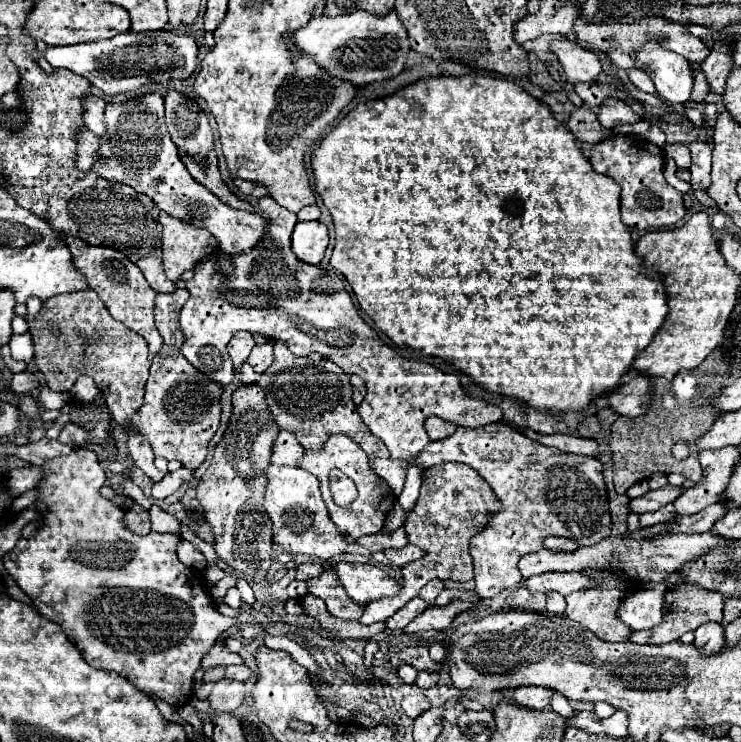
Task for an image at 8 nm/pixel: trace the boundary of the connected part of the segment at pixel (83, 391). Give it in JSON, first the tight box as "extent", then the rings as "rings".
{"extent":[71,377,99,401],"rings":[[[79,377],[71,389],[71,395],[79,401],[93,401],[93,397],[99,393],[99,389],[95,387],[93,379],[91,377]]]}

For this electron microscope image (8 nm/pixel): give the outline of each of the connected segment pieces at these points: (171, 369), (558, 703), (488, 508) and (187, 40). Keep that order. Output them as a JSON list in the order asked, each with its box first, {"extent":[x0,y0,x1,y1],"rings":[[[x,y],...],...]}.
[{"extent":[123,289,223,471],"rings":[[[177,289],[167,295],[159,293],[155,299],[155,325],[163,337],[163,349],[153,359],[151,375],[145,385],[145,403],[131,417],[131,427],[125,427],[123,431],[139,431],[149,441],[157,457],[175,459],[183,467],[195,471],[205,461],[209,441],[219,429],[223,413],[223,387],[219,387],[213,379],[207,379],[207,375],[197,371],[181,355],[184,336],[179,327],[179,313],[187,299],[187,289]]]},{"extent":[551,693,575,717],"rings":[[[553,693],[553,699],[551,699],[551,709],[555,709],[559,715],[567,717],[567,715],[575,715],[575,709],[569,705],[569,701],[565,697],[561,697],[561,693]]]},{"extent":[359,463,499,625],"rings":[[[441,463],[423,471],[421,495],[415,509],[409,513],[405,531],[409,543],[427,551],[419,561],[405,565],[403,569],[403,589],[393,599],[381,599],[367,605],[367,611],[359,619],[363,625],[375,621],[385,621],[407,601],[411,601],[423,585],[431,579],[453,579],[453,581],[471,581],[474,567],[471,556],[467,556],[471,537],[475,537],[481,527],[487,523],[487,517],[499,511],[499,499],[487,485],[487,481],[477,475],[475,469],[463,463]]]},{"extent":[29,33,197,95],"rings":[[[121,33],[111,39],[101,39],[93,43],[75,43],[65,47],[47,47],[45,51],[29,51],[29,59],[39,61],[41,57],[49,61],[53,69],[69,69],[81,77],[85,77],[91,85],[101,89],[105,95],[119,95],[137,89],[155,87],[159,83],[167,83],[171,79],[187,79],[195,71],[197,45],[191,35],[183,33]]]}]

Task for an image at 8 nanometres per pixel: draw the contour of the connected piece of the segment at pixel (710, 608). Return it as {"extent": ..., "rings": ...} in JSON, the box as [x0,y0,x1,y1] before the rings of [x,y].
{"extent":[629,585,723,645],"rings":[[[675,585],[671,589],[667,589],[665,593],[665,603],[663,603],[663,623],[647,629],[647,631],[633,631],[629,635],[631,643],[639,643],[639,645],[663,645],[663,643],[671,643],[671,641],[679,641],[679,637],[687,631],[695,631],[699,625],[709,623],[709,621],[723,621],[723,599],[715,593],[715,591],[705,591],[699,589],[697,585]]]}

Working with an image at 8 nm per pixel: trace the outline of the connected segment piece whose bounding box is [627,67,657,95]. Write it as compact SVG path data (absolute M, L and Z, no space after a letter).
M629 69L627 71L627 75L629 75L629 79L631 79L631 83L637 87L637 89L641 89L641 91L645 91L645 93L649 93L649 95L655 95L657 91L655 91L655 85L651 83L651 79L649 79L649 75L647 73L643 73L643 71L639 71L639 69Z

